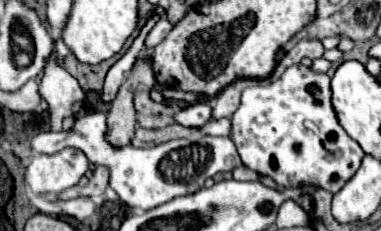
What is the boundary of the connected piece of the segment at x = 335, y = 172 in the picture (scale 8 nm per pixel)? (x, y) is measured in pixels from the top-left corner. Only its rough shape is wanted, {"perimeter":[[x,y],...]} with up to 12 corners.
{"perimeter":[[329,76],[243,90],[231,140],[279,186],[337,192],[365,152]]}

